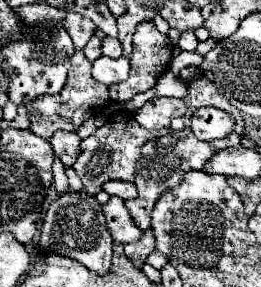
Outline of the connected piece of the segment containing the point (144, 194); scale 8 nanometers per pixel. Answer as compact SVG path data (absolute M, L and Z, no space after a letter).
M183 115L183 121L185 121L183 131L163 135L157 139L149 139L141 149L141 159L135 169L137 197L127 201L125 205L127 205L133 221L143 231L147 231L151 227L151 211L153 211L155 203L159 201L159 195L167 193L171 187L177 187L187 171L191 171L191 169L203 171L203 163L207 163L207 159L211 159L211 155L215 155L215 151L223 151L225 147L239 147L243 131L245 131L245 121L241 119L229 137L219 139L219 141L199 141L199 139L195 139L195 135L189 129L189 115Z

